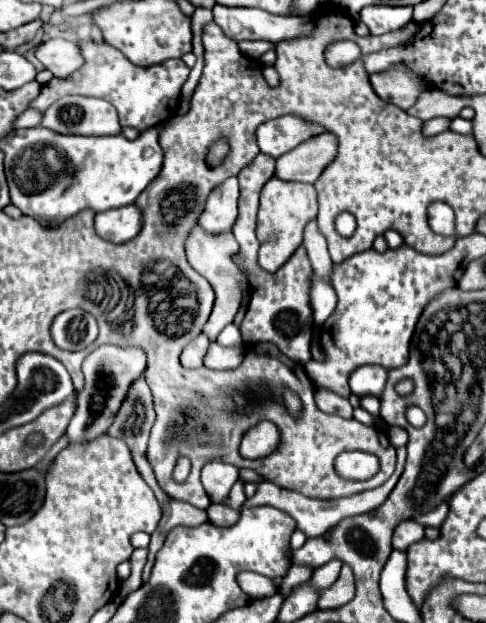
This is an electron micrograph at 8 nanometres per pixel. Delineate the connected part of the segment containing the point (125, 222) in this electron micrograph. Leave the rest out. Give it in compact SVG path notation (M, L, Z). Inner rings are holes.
M134 205L96 213L96 233L112 243L130 241L142 227L140 209Z

